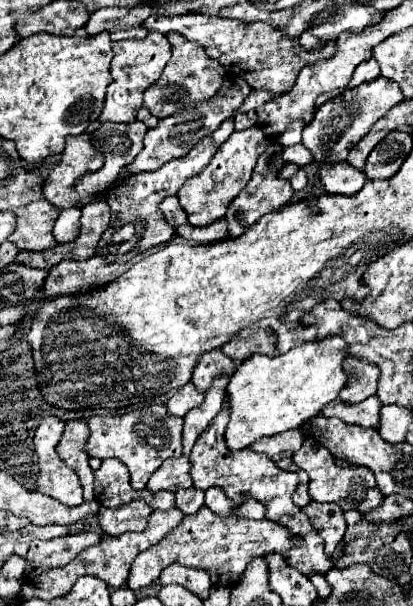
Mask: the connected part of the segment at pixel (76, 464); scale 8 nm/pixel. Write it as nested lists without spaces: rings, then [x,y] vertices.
[[[83,419],[69,421],[65,425],[65,433],[57,451],[59,451],[59,457],[79,475],[79,481],[85,491],[85,501],[91,501],[93,499],[93,469],[89,467],[89,455],[85,453],[87,437],[89,437],[89,427]]]

